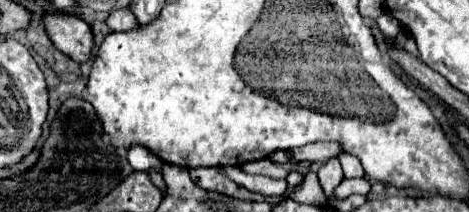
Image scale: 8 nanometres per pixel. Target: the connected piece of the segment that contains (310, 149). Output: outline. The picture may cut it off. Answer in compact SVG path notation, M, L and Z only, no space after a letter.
M307 143L305 147L289 149L289 151L277 151L269 159L277 165L289 163L289 161L311 161L311 163L323 163L331 157L337 157L341 153L337 143Z

